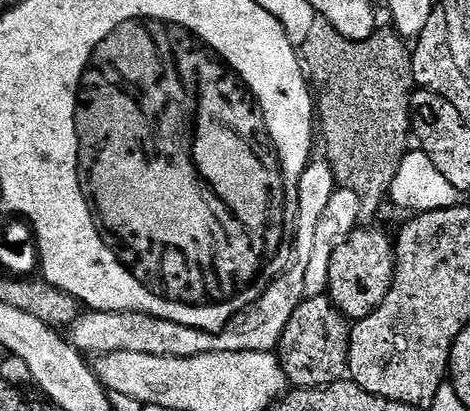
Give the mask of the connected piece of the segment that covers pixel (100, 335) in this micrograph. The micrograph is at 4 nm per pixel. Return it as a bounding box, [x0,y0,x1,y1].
[68,161,336,357]

